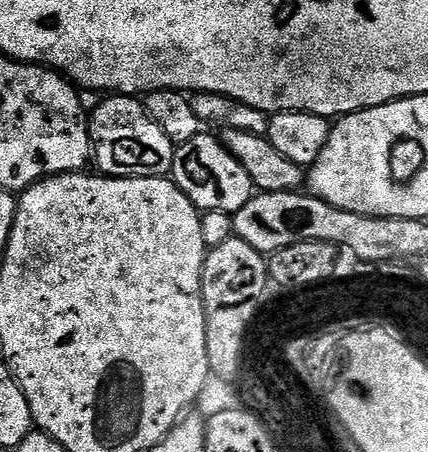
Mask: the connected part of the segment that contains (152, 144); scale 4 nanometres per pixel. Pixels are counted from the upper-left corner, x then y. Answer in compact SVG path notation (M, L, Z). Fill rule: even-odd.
M110 95L88 117L89 142L92 155L102 173L107 176L163 176L172 170L175 145L155 122L145 113L145 105L140 99Z

